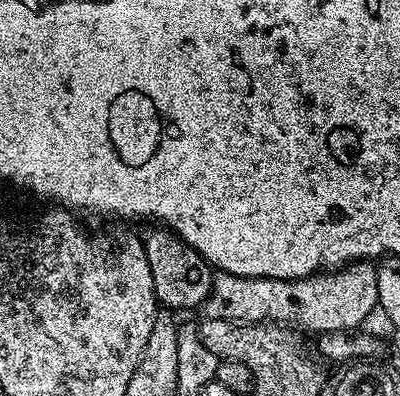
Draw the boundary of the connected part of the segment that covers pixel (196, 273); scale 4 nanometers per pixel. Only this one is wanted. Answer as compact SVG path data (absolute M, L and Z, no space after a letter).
M165 227L157 228L143 232L141 238L144 251L148 255L148 267L152 267L152 283L159 306L170 311L205 306L210 288L214 285L212 266L202 260L201 255L174 232Z

